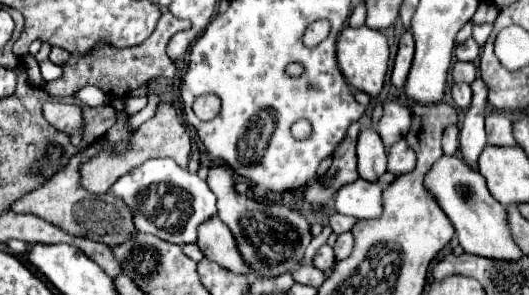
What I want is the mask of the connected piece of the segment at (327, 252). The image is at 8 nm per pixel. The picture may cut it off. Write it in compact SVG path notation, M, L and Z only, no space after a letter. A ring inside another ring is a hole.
M323 245L323 247L315 253L315 257L313 257L313 265L315 265L317 269L321 269L321 271L331 269L331 267L335 265L335 253L333 253L333 247Z

